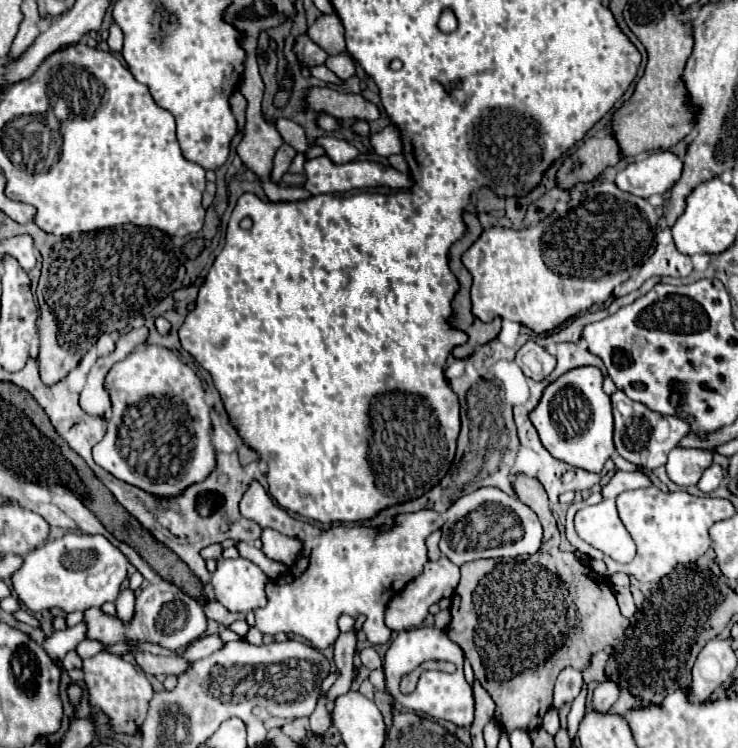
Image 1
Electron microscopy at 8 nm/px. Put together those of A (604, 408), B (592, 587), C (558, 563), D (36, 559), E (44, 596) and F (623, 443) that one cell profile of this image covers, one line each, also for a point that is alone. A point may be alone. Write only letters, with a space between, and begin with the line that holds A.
A
B C
D E
F

